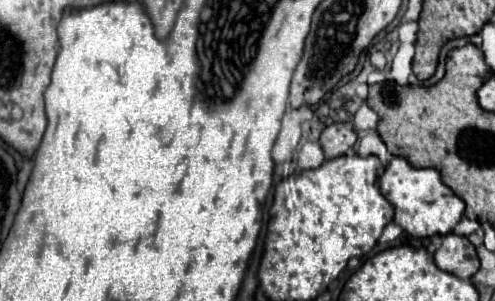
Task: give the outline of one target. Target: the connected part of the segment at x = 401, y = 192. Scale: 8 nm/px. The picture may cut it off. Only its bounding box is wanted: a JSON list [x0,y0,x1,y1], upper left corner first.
[380,156,464,238]

